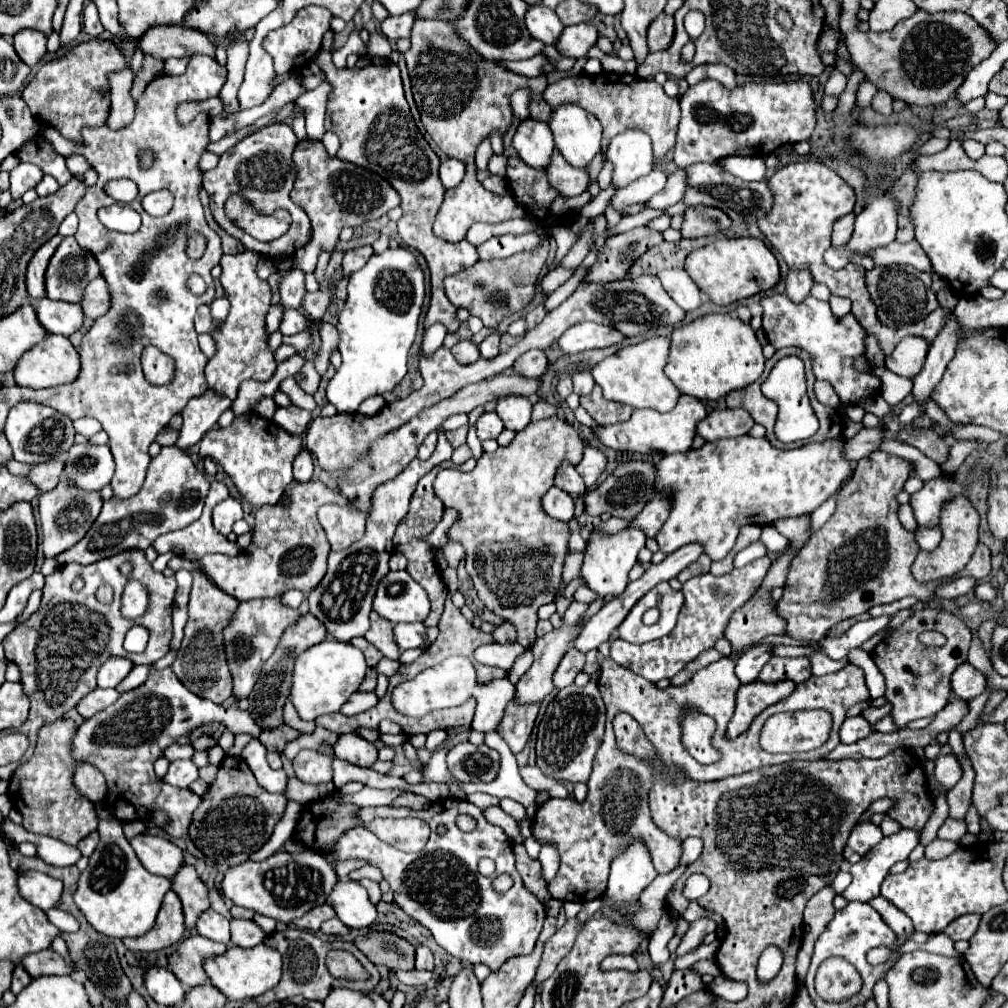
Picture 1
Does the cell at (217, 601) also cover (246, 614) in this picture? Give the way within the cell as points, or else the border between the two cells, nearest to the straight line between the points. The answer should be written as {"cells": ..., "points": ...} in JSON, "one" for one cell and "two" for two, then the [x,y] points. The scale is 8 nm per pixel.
{"cells":"two","points":[[232,693],[232,677],[226,656],[224,656],[222,630],[224,626],[228,625],[232,614],[235,613],[240,602]]}

